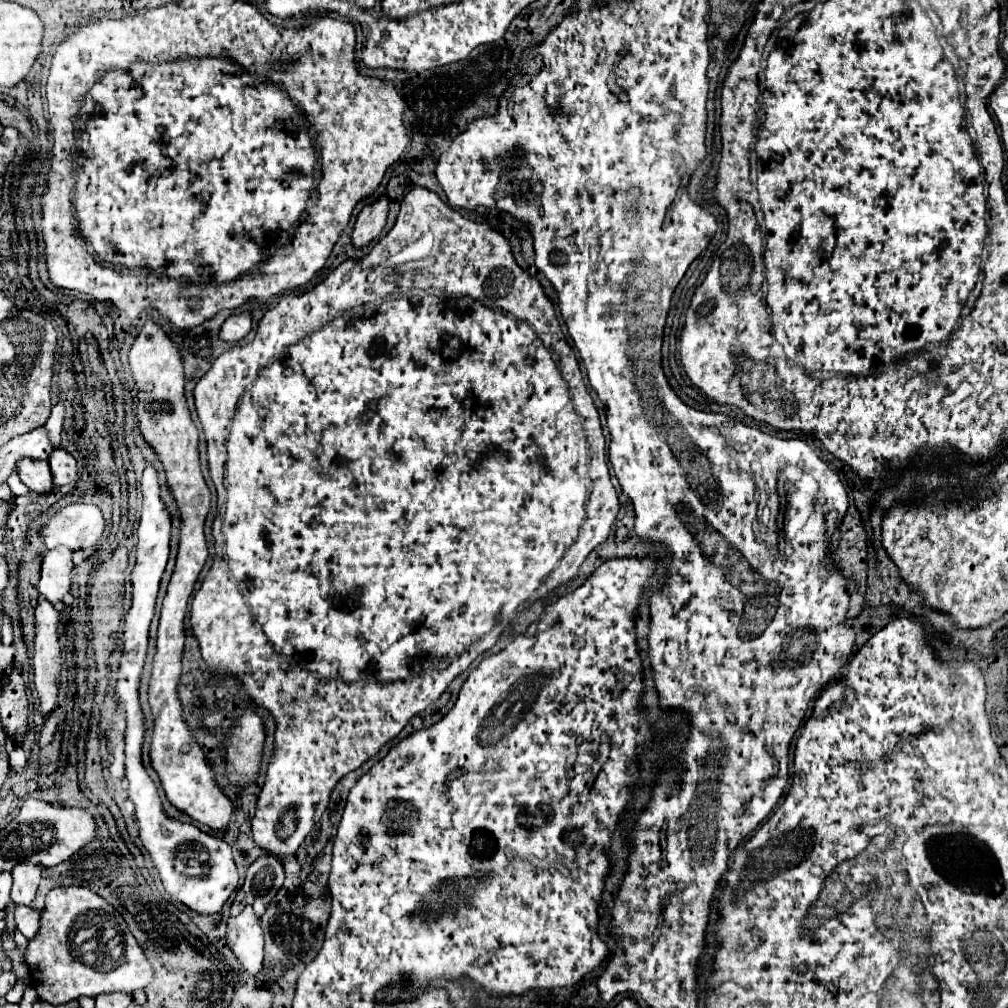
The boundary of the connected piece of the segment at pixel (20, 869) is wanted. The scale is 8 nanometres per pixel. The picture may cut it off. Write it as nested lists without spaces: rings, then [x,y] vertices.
[[[17,864],[11,874],[13,874],[13,890],[11,890],[11,900],[15,904],[25,904],[29,906],[37,894],[43,866],[39,864]]]

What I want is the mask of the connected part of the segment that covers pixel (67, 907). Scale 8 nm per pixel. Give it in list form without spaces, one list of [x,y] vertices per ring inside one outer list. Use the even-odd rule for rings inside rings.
[[[57,886],[47,894],[43,922],[35,938],[27,944],[25,962],[29,966],[29,974],[33,980],[33,988],[37,990],[37,996],[53,1006],[77,1000],[81,996],[95,998],[99,994],[111,994],[119,990],[135,992],[147,988],[147,984],[151,984],[153,980],[151,962],[143,954],[123,916],[99,894],[85,886]]]

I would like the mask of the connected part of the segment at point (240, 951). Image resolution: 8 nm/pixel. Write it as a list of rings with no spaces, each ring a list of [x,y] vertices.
[[[247,906],[239,916],[231,916],[227,922],[227,942],[233,948],[239,964],[251,972],[257,974],[263,968],[263,928],[261,918],[255,916],[255,912]]]

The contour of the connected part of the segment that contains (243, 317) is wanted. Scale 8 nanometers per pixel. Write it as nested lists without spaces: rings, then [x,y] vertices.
[[[243,312],[243,314],[233,314],[231,318],[227,318],[221,326],[219,336],[227,342],[237,342],[241,340],[247,332],[251,330],[251,314]]]

